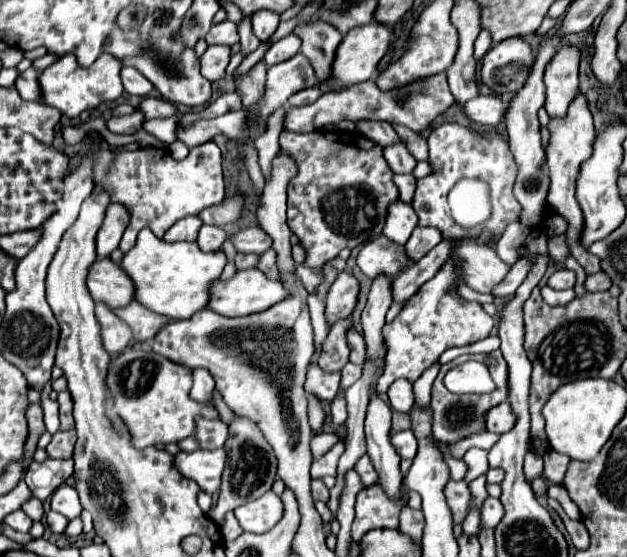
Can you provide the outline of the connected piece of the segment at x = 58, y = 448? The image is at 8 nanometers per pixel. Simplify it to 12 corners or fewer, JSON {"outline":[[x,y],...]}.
{"outline":[[55,432],[49,458],[71,458],[77,432]]}

